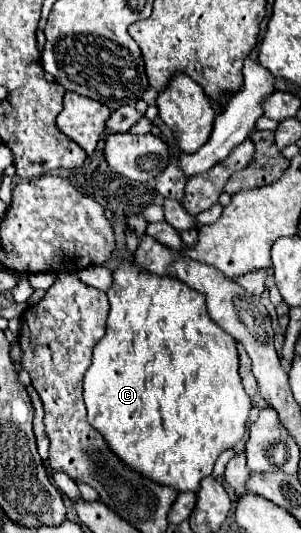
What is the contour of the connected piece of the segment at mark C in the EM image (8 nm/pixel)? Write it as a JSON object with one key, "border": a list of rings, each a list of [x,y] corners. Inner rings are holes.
{"border":[[[123,260],[117,270],[113,272],[113,286],[107,290],[107,298],[109,298],[109,318],[107,318],[107,334],[95,344],[93,348],[93,364],[85,374],[85,384],[83,384],[83,396],[85,396],[85,404],[87,404],[87,414],[89,414],[89,424],[93,428],[97,428],[107,444],[111,444],[111,450],[129,466],[135,468],[139,472],[143,472],[143,476],[159,482],[159,484],[167,484],[177,488],[179,492],[195,492],[199,490],[199,482],[207,476],[211,476],[213,466],[217,456],[223,450],[235,448],[235,444],[243,438],[245,434],[245,424],[249,418],[249,410],[251,410],[251,398],[247,396],[247,392],[243,390],[241,384],[241,376],[239,376],[239,356],[237,356],[237,348],[235,348],[235,338],[227,332],[223,332],[207,314],[207,306],[205,306],[205,296],[199,294],[197,290],[189,288],[187,284],[183,284],[177,278],[171,276],[155,276],[151,272],[143,272],[143,268],[139,268],[133,260]]]}

